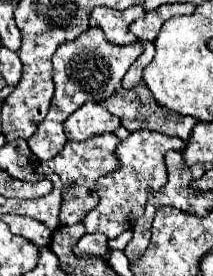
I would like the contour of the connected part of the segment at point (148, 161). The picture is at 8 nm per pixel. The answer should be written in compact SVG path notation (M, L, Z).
M134 131L128 139L124 139L116 155L120 159L120 169L104 175L96 181L96 193L100 193L100 203L90 211L84 219L88 233L104 233L108 239L118 237L122 231L132 229L136 221L144 215L144 205L152 193L156 193L166 183L166 151L181 151L186 143L180 137L160 135L152 131Z

